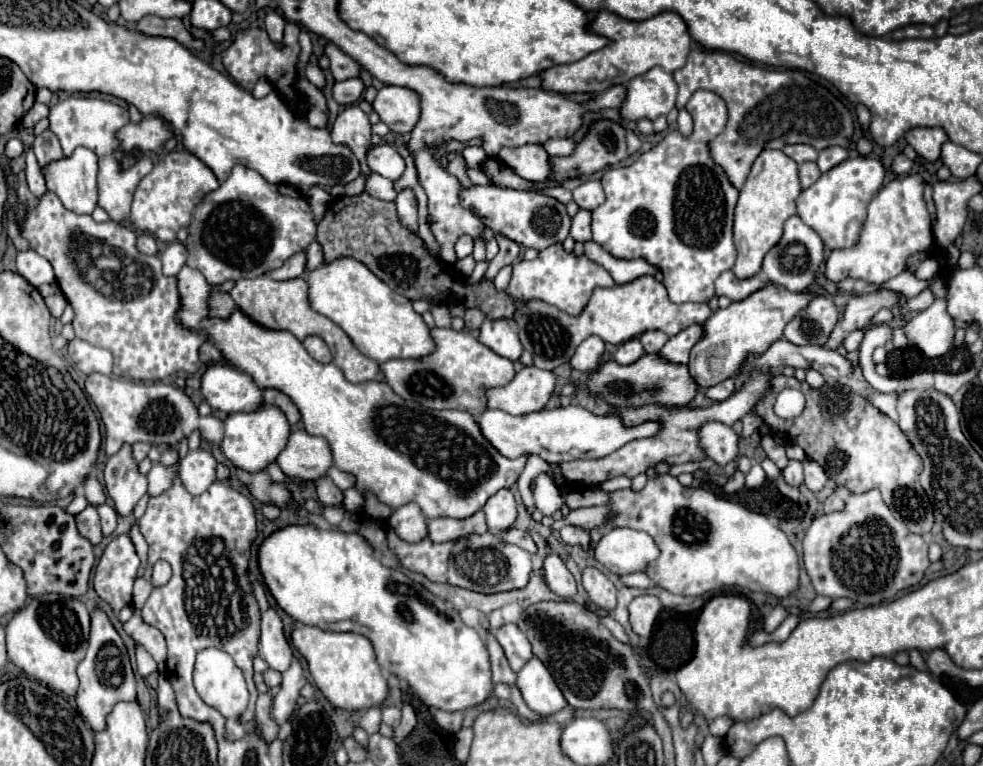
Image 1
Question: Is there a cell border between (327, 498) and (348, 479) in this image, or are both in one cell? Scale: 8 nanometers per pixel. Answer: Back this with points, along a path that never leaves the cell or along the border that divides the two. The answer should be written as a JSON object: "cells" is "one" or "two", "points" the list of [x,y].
{"cells":"two","points":[[324,477],[330,477],[332,479],[332,482],[334,482],[334,484],[338,488],[340,488],[340,490],[343,491]]}

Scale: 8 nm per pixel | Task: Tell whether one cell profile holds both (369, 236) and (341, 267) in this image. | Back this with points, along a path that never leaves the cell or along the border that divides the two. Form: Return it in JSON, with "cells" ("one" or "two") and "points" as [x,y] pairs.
{"cells":"two","points":[[325,263],[330,263],[336,260],[336,258],[341,257],[360,260],[382,282],[386,282],[394,292],[406,296],[411,301]]}

